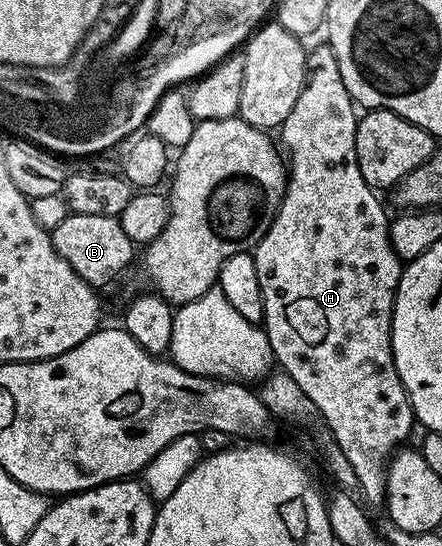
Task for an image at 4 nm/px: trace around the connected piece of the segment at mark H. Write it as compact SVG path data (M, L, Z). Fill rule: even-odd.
M329 42L320 45L319 48L306 52L306 84L300 89L300 98L297 99L292 113L281 125L280 147L288 160L288 174L286 176L286 188L282 194L282 200L278 205L278 212L274 214L272 225L268 233L264 233L262 240L253 249L256 267L256 276L259 277L260 293L263 295L263 320L264 330L270 342L270 354L273 362L281 370L285 371L304 394L316 405L321 422L332 433L336 445L340 445L344 457L348 457L353 472L356 473L358 482L357 494L361 502L367 508L381 508L386 501L386 469L390 466L391 458L395 451L403 446L402 443L410 435L410 430L416 427L414 410L410 404L408 393L400 381L400 373L396 369L394 350L392 349L392 317L394 316L394 298L398 282L402 276L403 260L398 258L394 247L390 243L390 219L378 200L379 192L364 181L364 173L360 173L360 165L356 161L356 129L358 128L359 116L354 115L356 104L350 98L348 89L344 85L344 77L340 77L340 61L336 61L336 53L330 48Z

